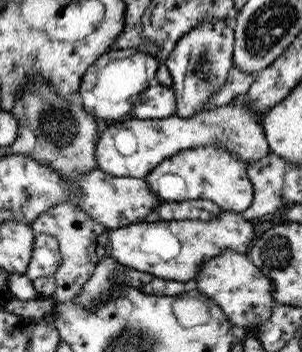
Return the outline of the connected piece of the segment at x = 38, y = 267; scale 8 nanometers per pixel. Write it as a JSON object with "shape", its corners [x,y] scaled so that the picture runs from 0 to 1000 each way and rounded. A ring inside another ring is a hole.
{"shape":[[[129,662],[109,673],[106,713],[79,778],[99,798],[149,781],[175,781],[199,744],[185,676]]]}

